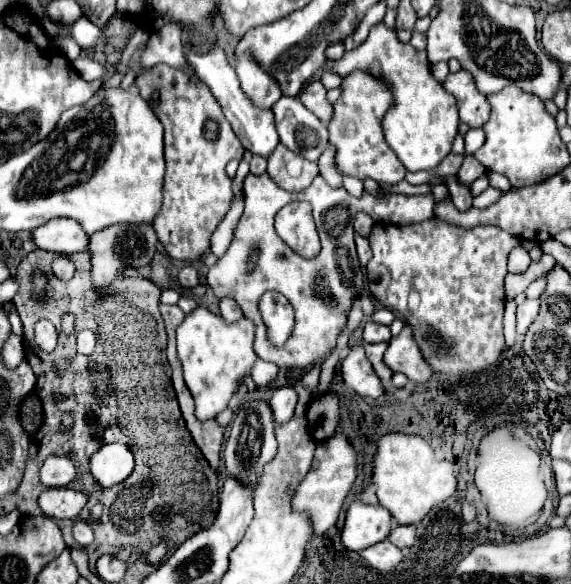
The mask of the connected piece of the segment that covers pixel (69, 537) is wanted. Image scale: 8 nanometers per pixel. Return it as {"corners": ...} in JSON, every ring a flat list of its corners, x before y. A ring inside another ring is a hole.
{"corners":[[56,519,58,527,60,527,64,540,69,548,75,547,75,540,73,538,73,523,72,519]]}

